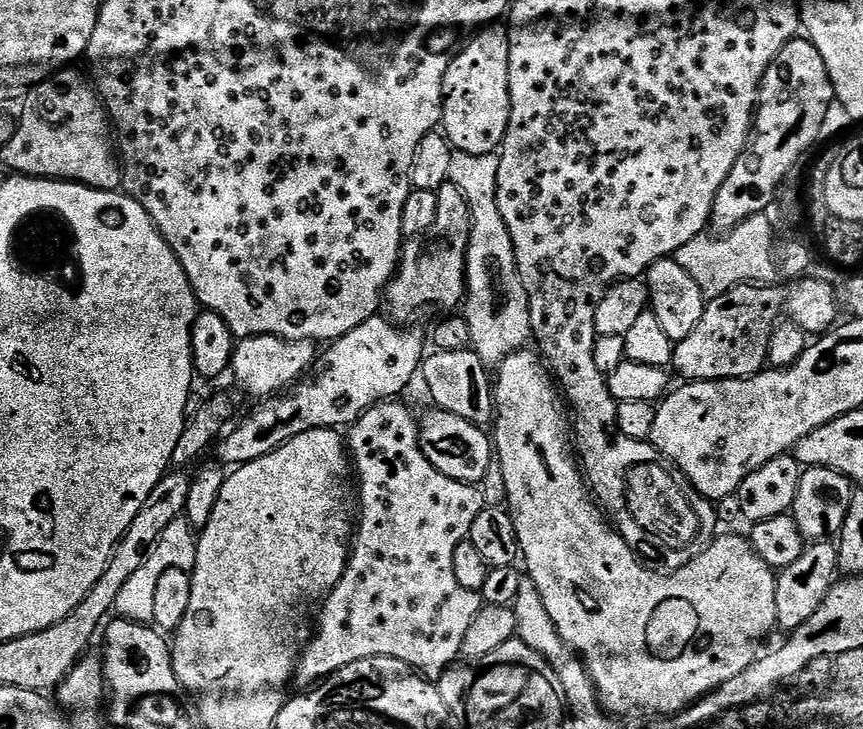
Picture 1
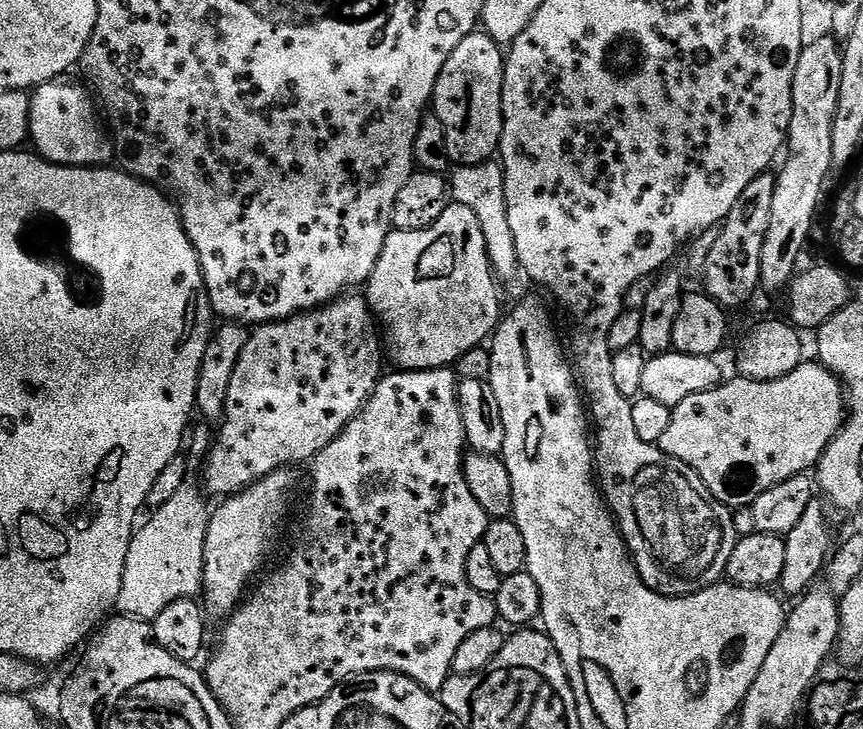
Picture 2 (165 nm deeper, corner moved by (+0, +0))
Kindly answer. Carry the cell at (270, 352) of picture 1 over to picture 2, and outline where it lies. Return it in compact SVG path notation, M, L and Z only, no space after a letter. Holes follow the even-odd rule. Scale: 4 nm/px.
M345 294L340 299L324 305L323 308L314 308L311 312L299 312L297 316L292 316L288 320L259 325L249 335L246 350L242 350L242 358L238 358L238 366L234 366L234 378L230 378L230 394L226 394L226 410L219 425L220 433L217 434L216 441L208 452L208 461L204 464L203 487L207 491L209 488L210 491L217 492L220 498L227 498L235 496L244 488L249 488L251 484L257 484L272 472L292 470L295 469L295 464L307 465L311 462L317 454L326 450L326 446L330 446L330 442L334 442L334 438L338 438L338 434L342 434L342 430L346 430L348 423L362 411L364 403L380 383L382 379L380 354L382 358L382 336L378 331L378 321L368 307L368 301L360 294Z

